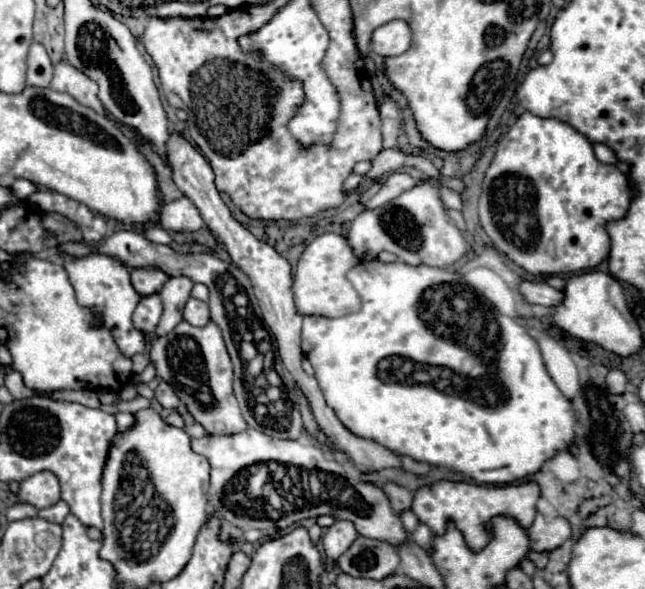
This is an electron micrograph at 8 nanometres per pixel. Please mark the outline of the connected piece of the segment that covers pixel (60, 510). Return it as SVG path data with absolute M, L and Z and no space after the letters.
M61 500L61 502L57 502L55 506L51 506L51 508L47 508L47 510L41 510L41 512L39 512L39 518L49 520L49 522L55 522L55 524L63 524L63 520L65 520L67 514L69 514L67 504Z

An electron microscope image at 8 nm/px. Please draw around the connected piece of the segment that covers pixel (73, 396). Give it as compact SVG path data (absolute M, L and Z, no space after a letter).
M57 390L53 394L49 394L51 398L57 398L57 400L69 400L69 402L79 402L83 406L89 406L89 408L99 408L101 402L97 398L97 394L93 390Z

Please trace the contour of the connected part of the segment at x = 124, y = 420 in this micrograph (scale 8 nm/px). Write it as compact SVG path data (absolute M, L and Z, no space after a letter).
M115 412L115 422L117 422L117 430L125 432L135 424L135 414L131 414L131 412Z

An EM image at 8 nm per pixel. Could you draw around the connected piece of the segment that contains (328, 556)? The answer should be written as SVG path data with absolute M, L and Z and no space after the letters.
M339 520L331 528L327 528L323 536L323 548L325 548L325 568L333 570L337 566L337 560L341 554L349 550L349 546L357 540L357 530L351 522Z

